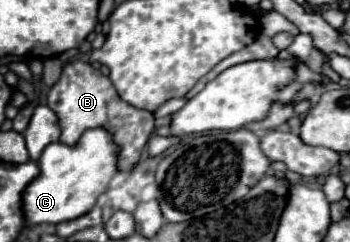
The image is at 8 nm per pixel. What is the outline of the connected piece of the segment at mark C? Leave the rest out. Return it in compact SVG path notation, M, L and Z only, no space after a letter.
M105 127L87 129L75 145L65 145L61 141L47 145L41 153L41 161L39 161L41 173L39 173L39 177L33 179L31 185L27 185L27 189L23 191L23 209L25 209L27 221L29 223L55 223L57 225L61 221L77 219L77 217L89 213L93 209L97 197L107 191L109 181L119 171L119 167L117 167L119 153L121 153L121 147L113 141L113 135Z

